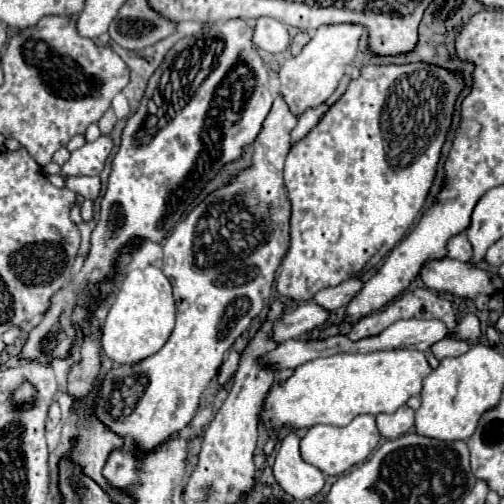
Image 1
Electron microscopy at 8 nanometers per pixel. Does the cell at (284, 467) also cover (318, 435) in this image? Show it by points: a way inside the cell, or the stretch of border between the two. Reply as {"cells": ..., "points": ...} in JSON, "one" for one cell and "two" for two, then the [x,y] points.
{"cells":"two","points":[[302,433],[300,445],[302,457],[308,463],[318,467],[322,473],[325,473],[327,478]]}

